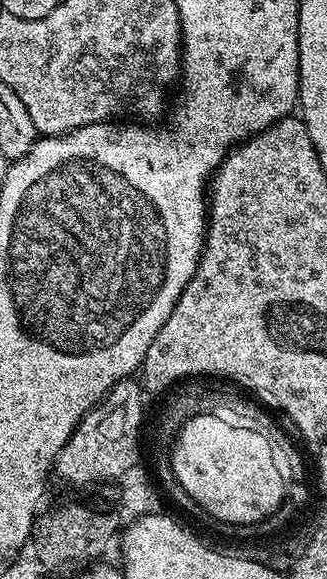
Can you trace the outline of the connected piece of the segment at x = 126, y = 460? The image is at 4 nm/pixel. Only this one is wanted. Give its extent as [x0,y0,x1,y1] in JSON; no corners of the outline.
[55,377,145,486]

